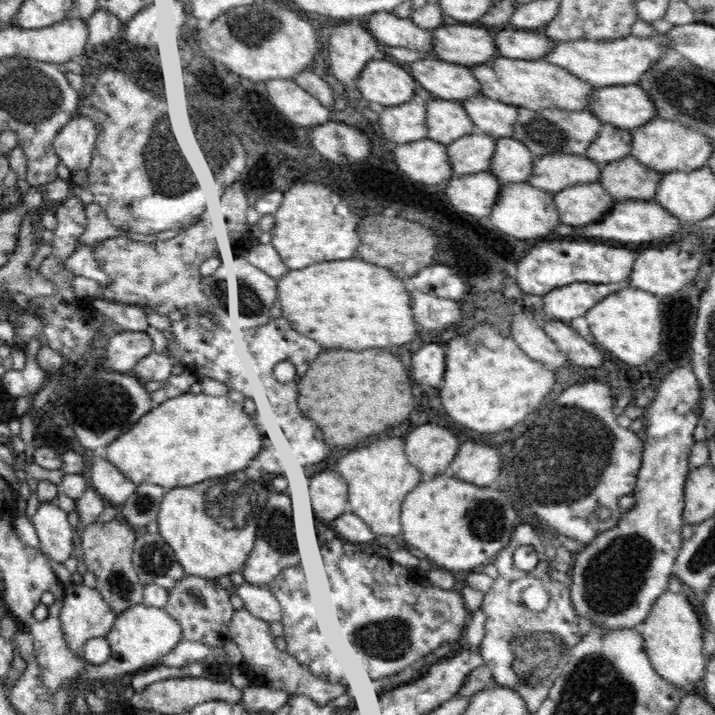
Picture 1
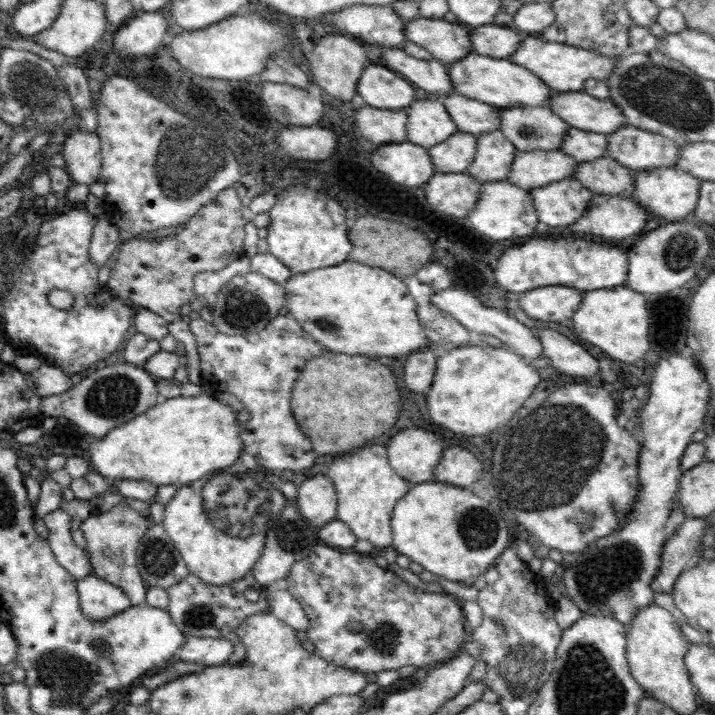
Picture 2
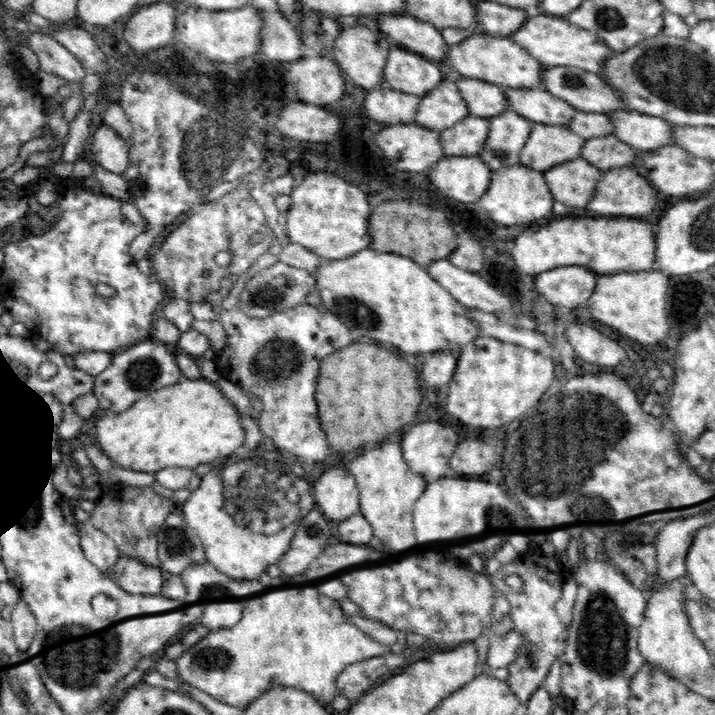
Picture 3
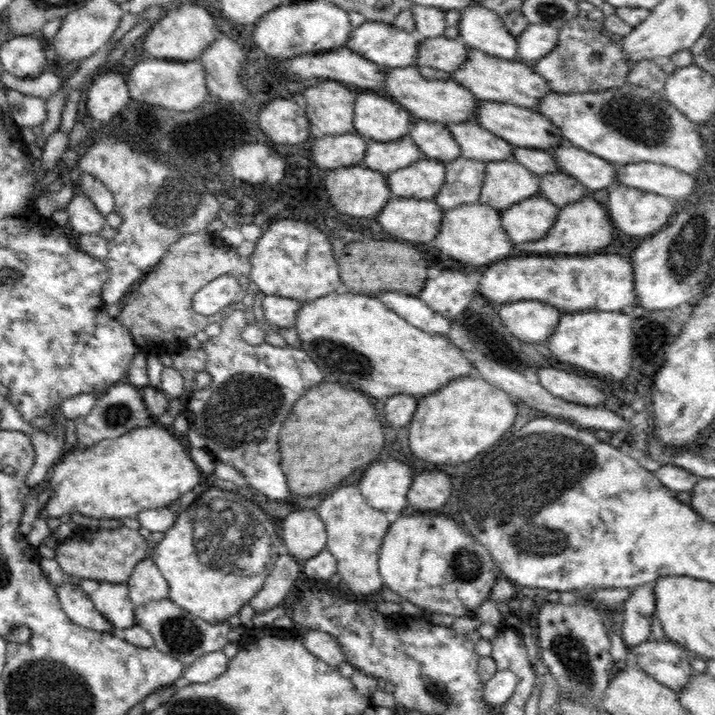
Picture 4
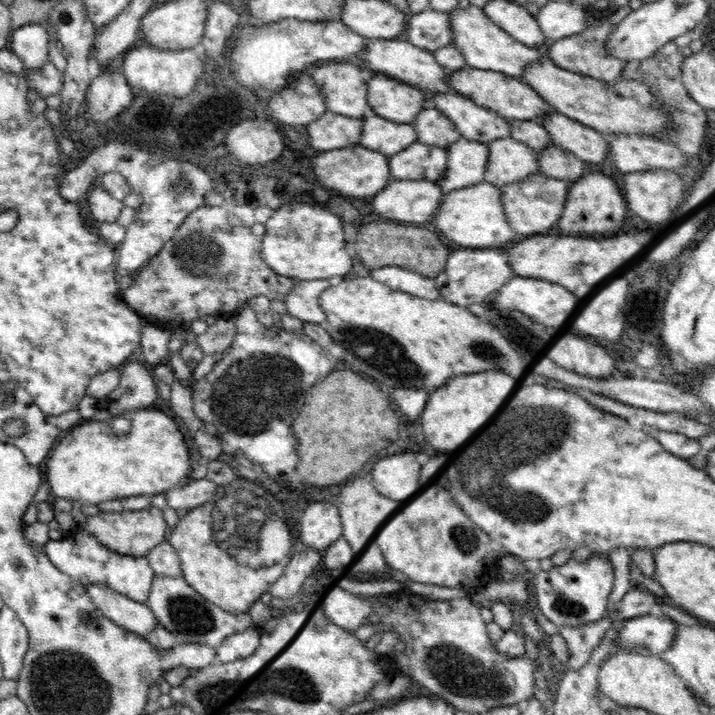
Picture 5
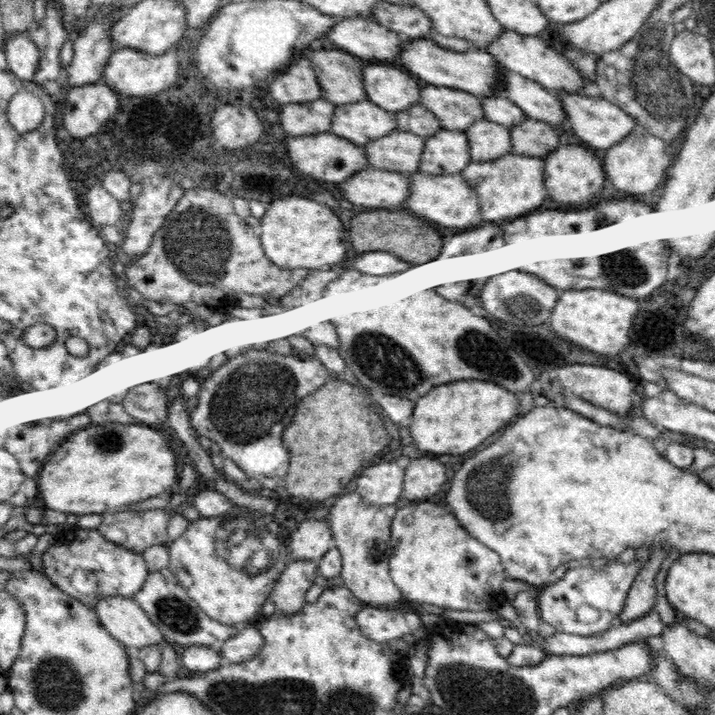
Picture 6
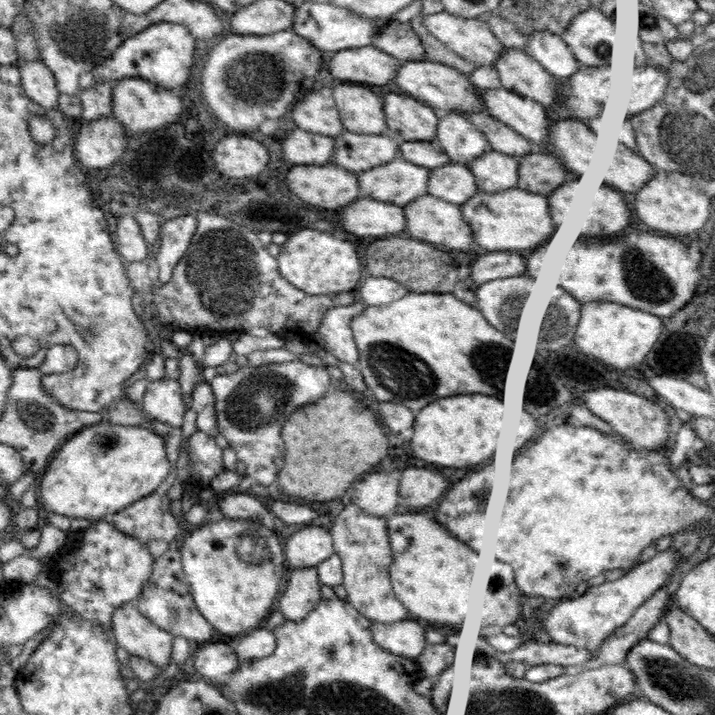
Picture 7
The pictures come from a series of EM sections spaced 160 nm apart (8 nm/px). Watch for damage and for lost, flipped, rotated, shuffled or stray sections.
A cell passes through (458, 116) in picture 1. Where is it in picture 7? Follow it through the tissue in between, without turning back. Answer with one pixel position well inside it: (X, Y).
(355, 153)

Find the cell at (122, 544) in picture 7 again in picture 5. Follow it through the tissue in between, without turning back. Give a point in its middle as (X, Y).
(80, 555)

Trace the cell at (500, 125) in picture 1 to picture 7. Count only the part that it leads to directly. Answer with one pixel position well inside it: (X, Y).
(429, 155)

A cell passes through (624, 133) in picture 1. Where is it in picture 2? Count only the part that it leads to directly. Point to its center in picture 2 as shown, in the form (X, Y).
(582, 146)

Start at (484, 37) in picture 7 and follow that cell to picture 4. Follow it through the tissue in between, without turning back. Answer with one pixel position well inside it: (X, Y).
(490, 78)

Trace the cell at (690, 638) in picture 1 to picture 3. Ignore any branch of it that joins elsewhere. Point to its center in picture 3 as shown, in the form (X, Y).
(666, 641)

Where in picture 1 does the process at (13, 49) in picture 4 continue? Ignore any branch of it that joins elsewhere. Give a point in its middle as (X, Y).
(45, 8)

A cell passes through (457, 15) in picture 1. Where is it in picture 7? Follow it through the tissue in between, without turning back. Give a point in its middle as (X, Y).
(554, 55)

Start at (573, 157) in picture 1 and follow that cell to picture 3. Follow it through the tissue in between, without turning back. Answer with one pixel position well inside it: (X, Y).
(547, 146)

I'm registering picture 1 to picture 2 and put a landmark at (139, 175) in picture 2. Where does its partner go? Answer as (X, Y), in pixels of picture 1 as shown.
(132, 177)

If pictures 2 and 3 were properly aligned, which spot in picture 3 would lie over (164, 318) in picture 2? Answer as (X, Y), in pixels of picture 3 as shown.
(186, 298)

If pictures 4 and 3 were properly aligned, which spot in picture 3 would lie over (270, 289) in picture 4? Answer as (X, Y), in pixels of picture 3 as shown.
(302, 246)

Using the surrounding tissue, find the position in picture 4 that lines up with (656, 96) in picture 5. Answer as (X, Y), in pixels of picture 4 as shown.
(642, 117)

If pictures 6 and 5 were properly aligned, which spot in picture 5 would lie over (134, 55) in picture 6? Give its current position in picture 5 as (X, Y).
(138, 65)

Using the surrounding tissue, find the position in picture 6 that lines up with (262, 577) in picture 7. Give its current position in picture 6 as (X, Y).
(258, 577)

